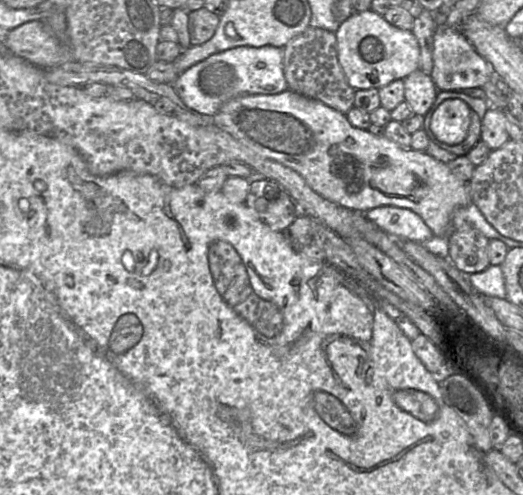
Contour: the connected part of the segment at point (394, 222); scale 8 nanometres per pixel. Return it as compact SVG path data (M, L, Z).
M384 205L372 208L364 214L396 240L424 243L434 236L423 219L408 208Z

